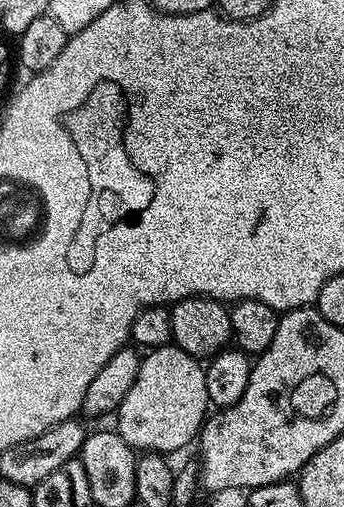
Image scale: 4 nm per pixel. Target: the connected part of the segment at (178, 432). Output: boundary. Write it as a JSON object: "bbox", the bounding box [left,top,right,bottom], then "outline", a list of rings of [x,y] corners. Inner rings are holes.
{"bbox":[119,345,210,453],"outline":[[[174,345],[148,350],[140,358],[137,381],[133,381],[119,406],[119,436],[139,453],[168,453],[190,443],[192,446],[209,418],[210,399],[204,368],[200,360]]]}

